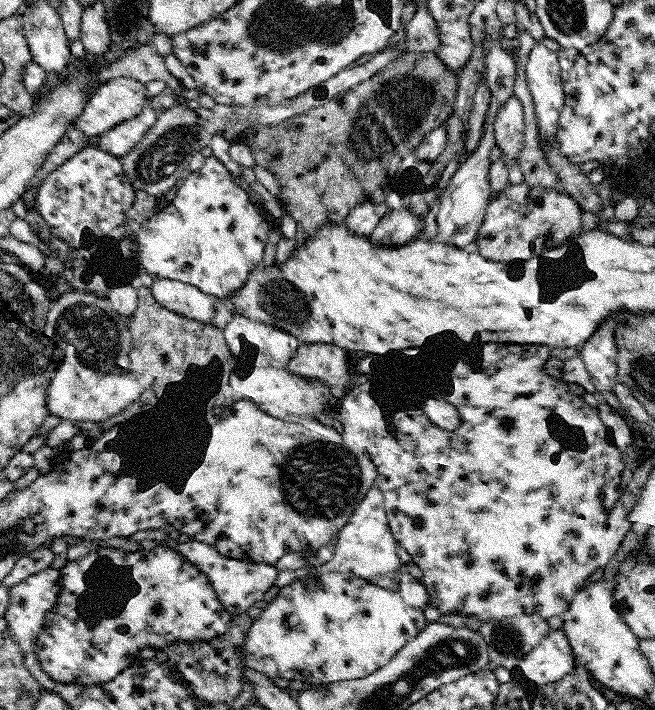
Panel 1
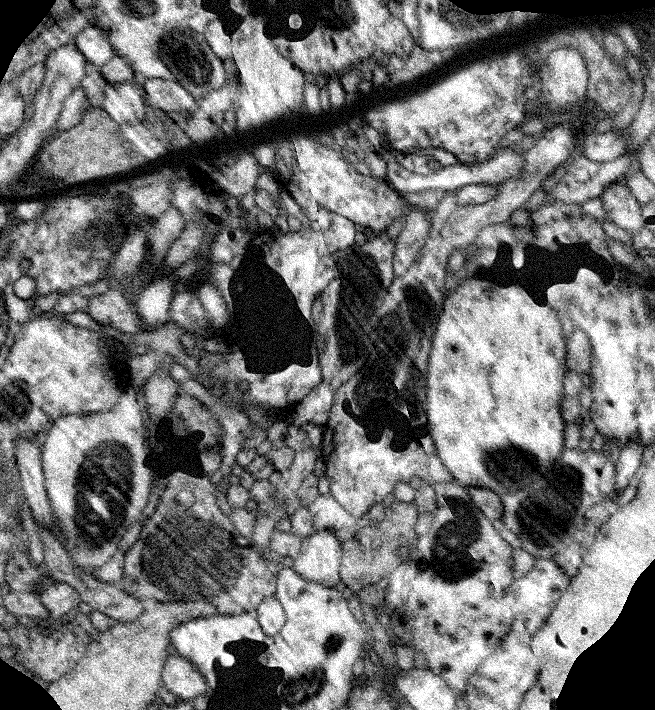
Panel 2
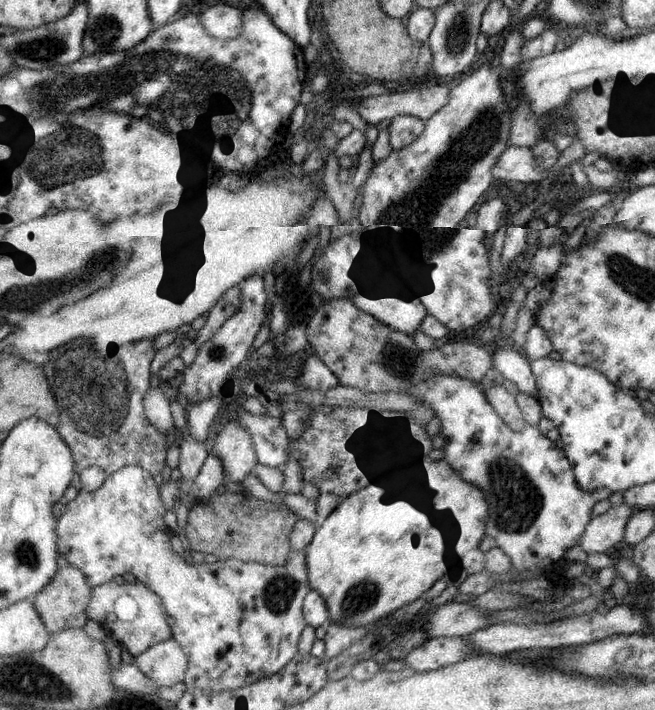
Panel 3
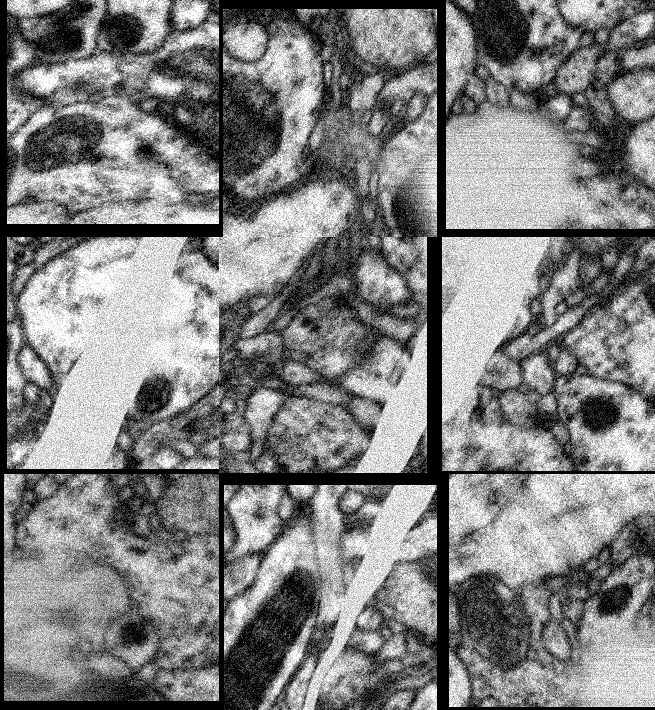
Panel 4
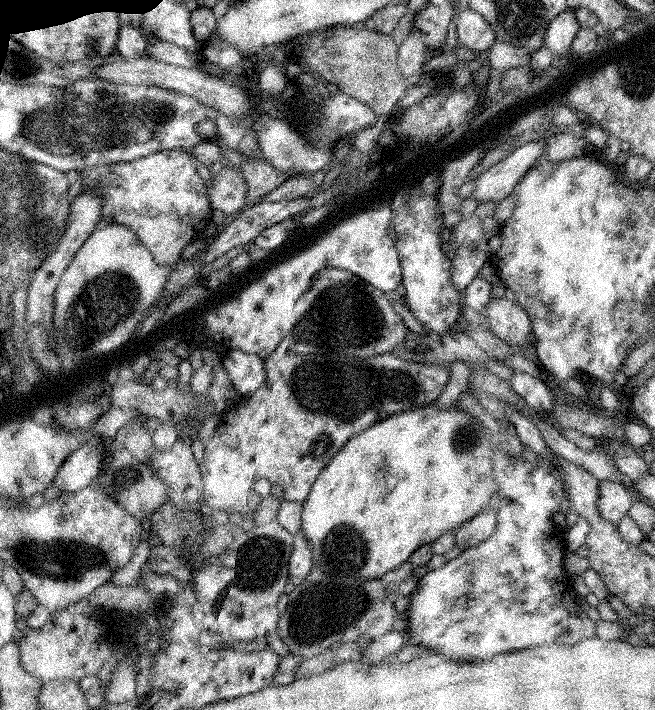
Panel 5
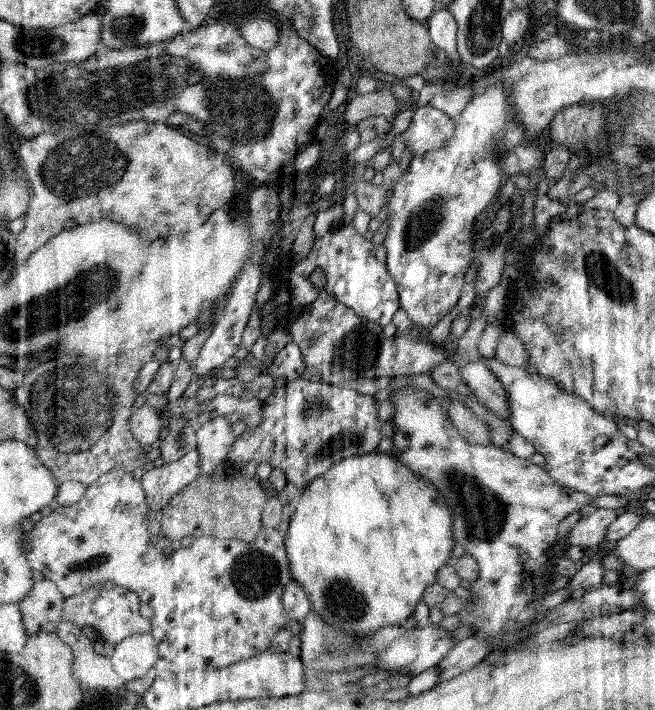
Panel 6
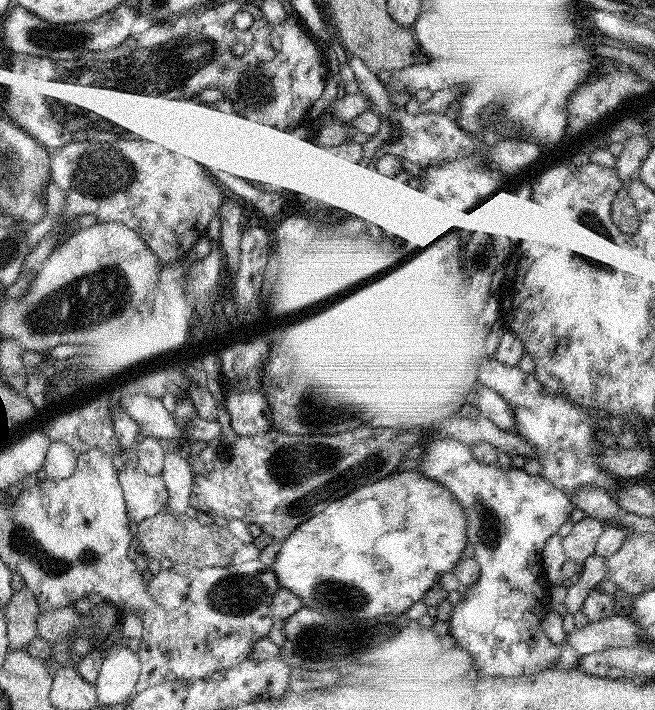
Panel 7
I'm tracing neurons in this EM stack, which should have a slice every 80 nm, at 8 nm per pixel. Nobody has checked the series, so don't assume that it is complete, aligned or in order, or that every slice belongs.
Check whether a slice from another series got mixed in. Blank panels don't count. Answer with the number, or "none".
1

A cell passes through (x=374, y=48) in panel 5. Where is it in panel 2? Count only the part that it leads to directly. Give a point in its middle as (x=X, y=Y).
(x=101, y=151)

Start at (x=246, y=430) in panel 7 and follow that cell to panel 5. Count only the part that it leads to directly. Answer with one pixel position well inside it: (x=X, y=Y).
(x=246, y=373)

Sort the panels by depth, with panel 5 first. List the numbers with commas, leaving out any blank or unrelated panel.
5, 2, 7, 6, 3, 4

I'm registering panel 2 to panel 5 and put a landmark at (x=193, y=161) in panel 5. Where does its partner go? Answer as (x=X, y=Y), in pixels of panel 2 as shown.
(x=43, y=317)

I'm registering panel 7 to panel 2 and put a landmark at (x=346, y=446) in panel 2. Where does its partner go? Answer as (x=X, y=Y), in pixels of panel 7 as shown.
(x=228, y=467)

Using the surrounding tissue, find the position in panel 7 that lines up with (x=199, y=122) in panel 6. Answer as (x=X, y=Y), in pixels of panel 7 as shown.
(x=219, y=97)

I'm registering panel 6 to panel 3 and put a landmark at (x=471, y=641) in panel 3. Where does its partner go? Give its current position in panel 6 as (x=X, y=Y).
(x=461, y=659)

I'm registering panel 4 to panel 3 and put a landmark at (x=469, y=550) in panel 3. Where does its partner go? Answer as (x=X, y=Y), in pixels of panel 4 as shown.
(x=469, y=76)

